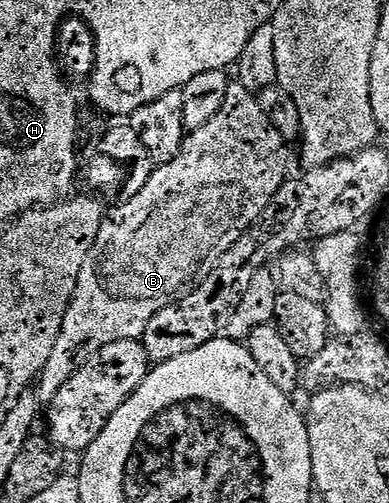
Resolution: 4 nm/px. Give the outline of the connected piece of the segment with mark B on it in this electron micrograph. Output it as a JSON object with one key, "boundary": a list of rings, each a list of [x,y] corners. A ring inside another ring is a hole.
{"boundary":[[[236,80],[231,81],[228,96],[224,96],[224,104],[220,104],[220,112],[216,112],[204,128],[189,131],[180,152],[176,152],[171,162],[155,165],[152,176],[148,176],[148,184],[144,184],[132,200],[119,201],[118,206],[111,210],[109,207],[103,213],[100,232],[80,268],[52,356],[48,356],[48,364],[44,364],[36,379],[39,402],[53,402],[60,388],[64,388],[64,384],[68,384],[100,348],[108,348],[108,344],[116,344],[116,340],[141,339],[148,328],[148,320],[152,320],[160,308],[184,300],[184,296],[196,292],[196,288],[212,276],[212,268],[220,264],[220,256],[224,256],[224,252],[260,220],[260,212],[272,204],[272,196],[276,196],[285,184],[288,177],[286,150],[287,142],[276,128],[272,128],[268,116],[260,109],[257,93]]]}

